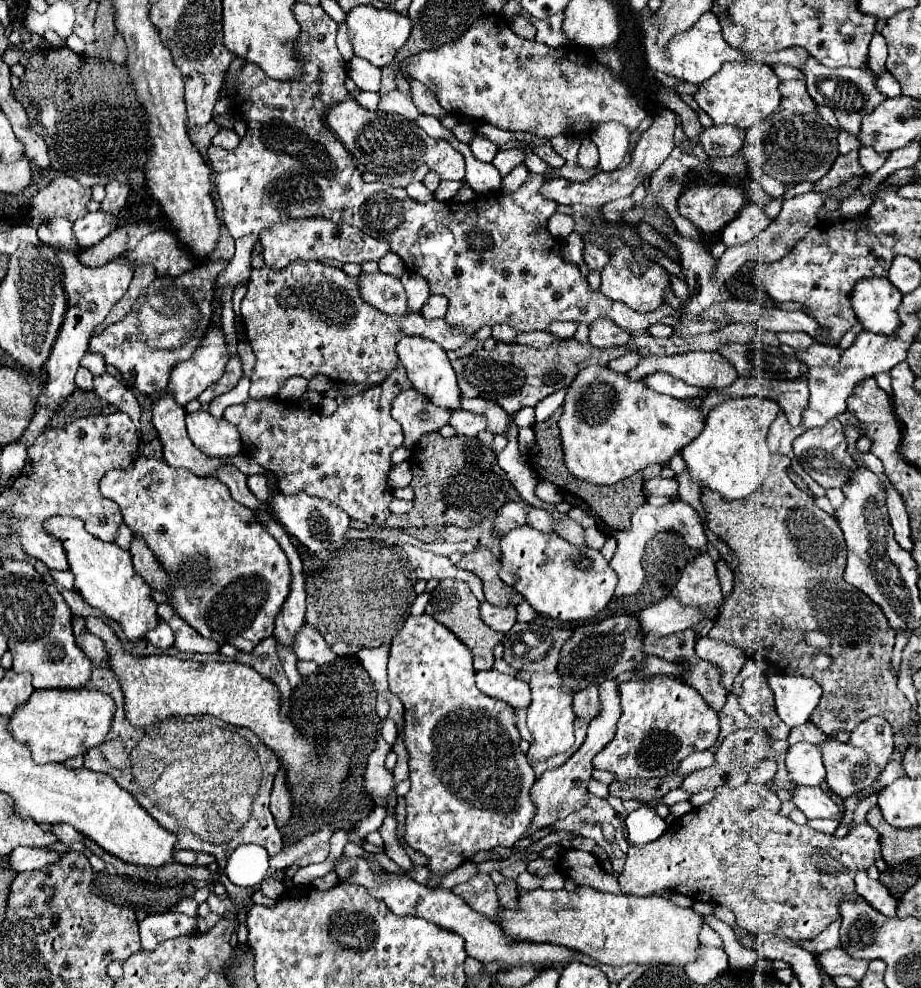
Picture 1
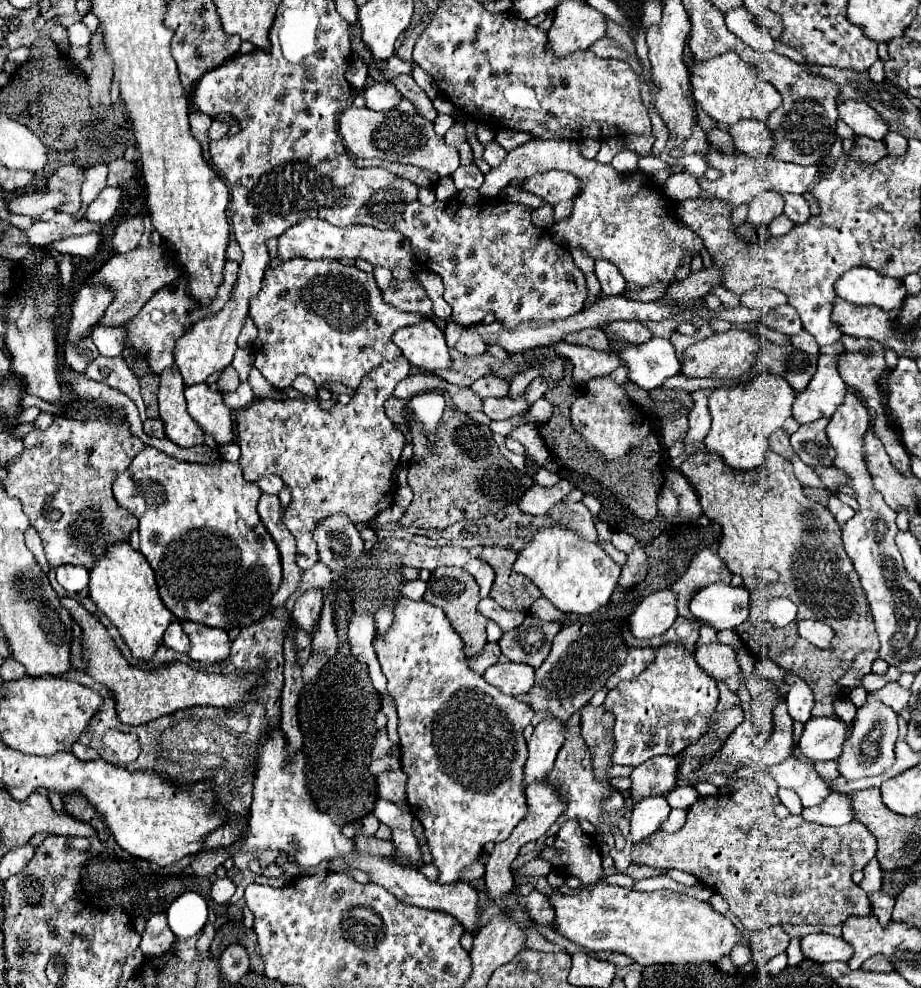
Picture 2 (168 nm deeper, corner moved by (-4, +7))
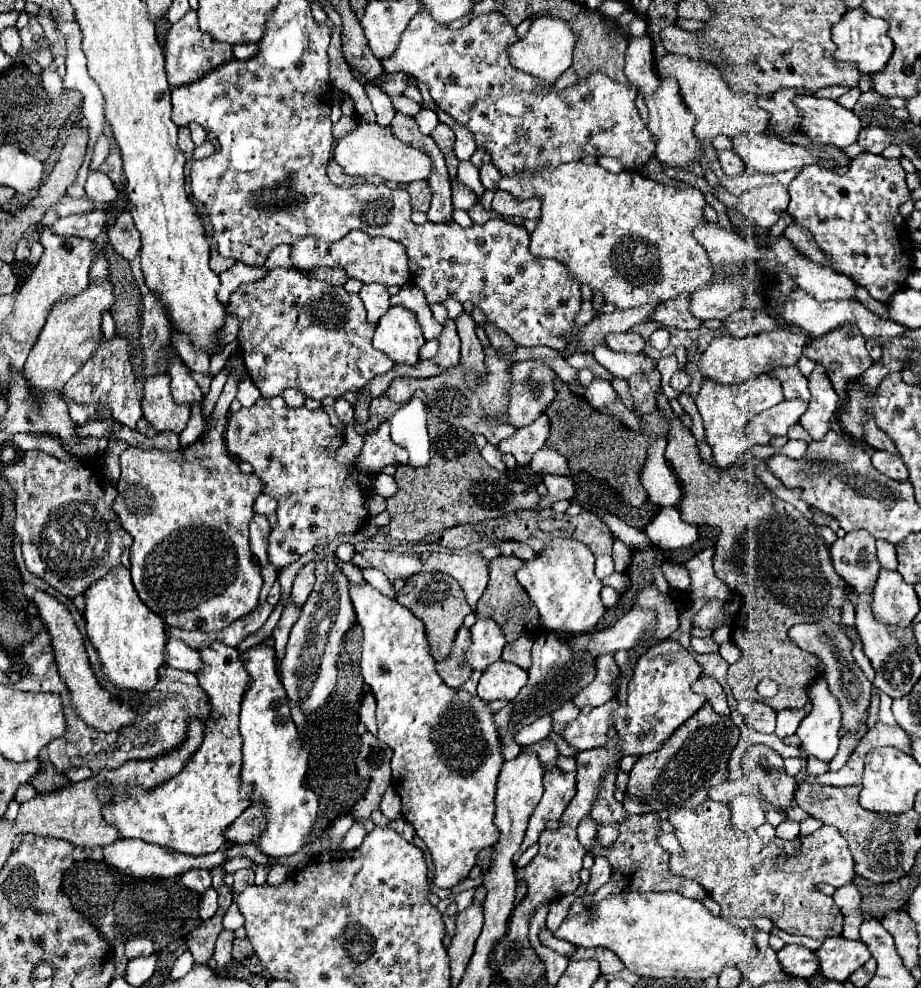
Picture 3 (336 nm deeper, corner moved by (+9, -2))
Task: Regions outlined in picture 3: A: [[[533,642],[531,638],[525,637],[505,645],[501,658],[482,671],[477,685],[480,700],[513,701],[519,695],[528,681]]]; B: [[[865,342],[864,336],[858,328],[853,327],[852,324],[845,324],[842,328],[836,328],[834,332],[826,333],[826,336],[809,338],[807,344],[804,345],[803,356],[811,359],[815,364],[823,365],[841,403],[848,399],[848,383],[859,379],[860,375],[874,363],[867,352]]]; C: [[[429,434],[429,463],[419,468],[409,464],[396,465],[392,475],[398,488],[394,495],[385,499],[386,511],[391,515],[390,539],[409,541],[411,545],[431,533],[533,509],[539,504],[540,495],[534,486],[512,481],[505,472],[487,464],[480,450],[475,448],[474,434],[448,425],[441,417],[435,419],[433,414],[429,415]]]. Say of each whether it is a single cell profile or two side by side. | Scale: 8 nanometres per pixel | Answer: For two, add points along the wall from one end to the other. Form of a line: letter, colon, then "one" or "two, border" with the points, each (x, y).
A: two, border (500, 659), (515, 662), (527, 670)
B: one
C: one

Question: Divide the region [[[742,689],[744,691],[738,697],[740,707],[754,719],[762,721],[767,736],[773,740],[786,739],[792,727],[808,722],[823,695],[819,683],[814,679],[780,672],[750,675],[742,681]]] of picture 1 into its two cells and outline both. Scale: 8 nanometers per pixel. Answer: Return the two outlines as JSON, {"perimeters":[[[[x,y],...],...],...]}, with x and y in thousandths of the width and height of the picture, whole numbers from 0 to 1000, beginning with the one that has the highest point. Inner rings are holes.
{"perimeters":[[[[847,680],[830,681],[831,690],[841,709],[843,722],[856,736],[866,736],[879,729],[894,699],[884,687]]],[[[814,683],[806,689],[806,703],[801,705],[803,716],[819,728],[827,730],[833,745],[841,749],[853,748],[858,743],[858,736],[846,728],[841,718],[836,694],[831,690],[830,684]]]]}

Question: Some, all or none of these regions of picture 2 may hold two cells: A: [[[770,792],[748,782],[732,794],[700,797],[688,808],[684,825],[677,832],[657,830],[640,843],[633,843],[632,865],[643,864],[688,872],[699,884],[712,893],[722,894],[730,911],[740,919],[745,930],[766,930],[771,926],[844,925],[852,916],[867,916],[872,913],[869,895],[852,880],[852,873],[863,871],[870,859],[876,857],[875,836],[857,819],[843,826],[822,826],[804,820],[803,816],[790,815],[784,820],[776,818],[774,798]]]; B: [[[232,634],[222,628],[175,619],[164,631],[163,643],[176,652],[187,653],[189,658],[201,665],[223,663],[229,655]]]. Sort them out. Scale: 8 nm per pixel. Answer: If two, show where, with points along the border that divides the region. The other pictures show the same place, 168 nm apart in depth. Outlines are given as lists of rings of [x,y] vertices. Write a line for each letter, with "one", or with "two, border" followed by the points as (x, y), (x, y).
A: one
B: two, border (180, 621), (179, 624), (188, 638), (187, 652)

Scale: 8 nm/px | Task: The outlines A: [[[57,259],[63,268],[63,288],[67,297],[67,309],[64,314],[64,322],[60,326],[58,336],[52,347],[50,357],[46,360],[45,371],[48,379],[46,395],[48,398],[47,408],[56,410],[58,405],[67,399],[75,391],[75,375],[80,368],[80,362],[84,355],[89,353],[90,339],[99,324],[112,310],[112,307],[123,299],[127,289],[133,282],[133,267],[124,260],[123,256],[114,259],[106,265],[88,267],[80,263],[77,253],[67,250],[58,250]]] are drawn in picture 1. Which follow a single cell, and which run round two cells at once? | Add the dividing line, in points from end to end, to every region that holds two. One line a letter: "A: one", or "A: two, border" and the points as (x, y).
A: one

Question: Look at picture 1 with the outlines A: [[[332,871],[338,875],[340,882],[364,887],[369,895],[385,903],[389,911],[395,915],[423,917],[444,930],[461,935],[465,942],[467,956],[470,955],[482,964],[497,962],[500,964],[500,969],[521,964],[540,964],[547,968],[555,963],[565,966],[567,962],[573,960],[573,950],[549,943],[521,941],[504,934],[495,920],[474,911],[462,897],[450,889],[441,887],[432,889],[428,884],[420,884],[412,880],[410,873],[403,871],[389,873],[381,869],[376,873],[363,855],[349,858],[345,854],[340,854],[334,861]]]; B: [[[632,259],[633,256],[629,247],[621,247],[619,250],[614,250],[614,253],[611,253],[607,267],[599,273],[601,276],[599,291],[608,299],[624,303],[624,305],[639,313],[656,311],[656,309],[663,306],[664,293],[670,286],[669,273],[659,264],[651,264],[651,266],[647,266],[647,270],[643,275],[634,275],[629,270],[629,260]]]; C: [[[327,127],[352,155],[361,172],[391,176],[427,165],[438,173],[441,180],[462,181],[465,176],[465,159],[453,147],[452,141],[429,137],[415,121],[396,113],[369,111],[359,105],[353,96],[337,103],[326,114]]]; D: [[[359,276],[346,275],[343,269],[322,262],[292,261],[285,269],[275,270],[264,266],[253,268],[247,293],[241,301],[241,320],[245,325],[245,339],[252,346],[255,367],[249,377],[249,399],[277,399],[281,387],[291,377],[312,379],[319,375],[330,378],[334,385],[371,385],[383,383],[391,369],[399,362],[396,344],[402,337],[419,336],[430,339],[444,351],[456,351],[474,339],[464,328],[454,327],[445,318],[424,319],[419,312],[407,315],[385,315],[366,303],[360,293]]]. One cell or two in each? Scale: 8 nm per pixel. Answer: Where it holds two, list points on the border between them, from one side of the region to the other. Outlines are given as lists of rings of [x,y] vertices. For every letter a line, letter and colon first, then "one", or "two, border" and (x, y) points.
A: one
B: one
C: one
D: one

